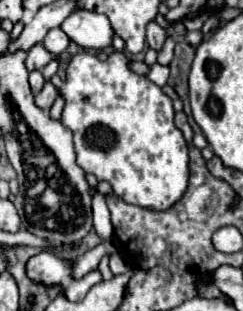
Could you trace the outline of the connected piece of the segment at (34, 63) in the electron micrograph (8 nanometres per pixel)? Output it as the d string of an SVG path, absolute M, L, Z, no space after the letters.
M38 43L38 45L34 45L30 51L28 51L28 57L26 57L26 69L28 71L34 71L34 69L44 69L48 63L50 63L50 53L46 51L46 47L42 45L42 43Z

